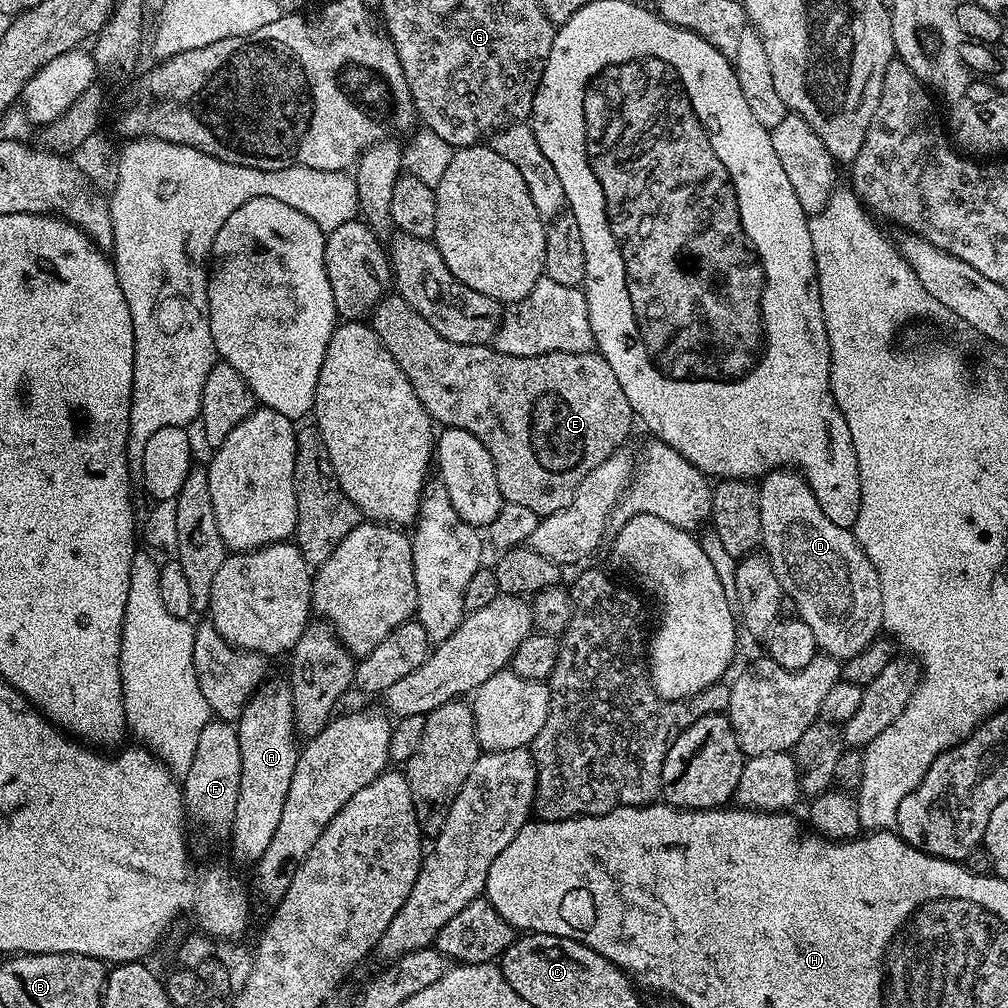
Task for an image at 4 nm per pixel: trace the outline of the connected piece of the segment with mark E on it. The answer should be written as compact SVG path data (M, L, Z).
M398 294L385 295L383 300L376 303L376 309L372 311L370 317L370 327L378 334L382 346L386 346L386 350L390 350L390 354L394 358L394 362L398 362L402 374L406 374L406 378L410 378L410 386L414 386L414 394L418 394L418 402L422 402L422 406L428 411L433 421L444 428L464 428L470 434L474 434L474 438L478 438L478 442L482 442L482 446L486 446L486 450L490 450L490 458L494 458L494 474L498 474L498 490L504 501L518 502L518 506L527 506L541 518L562 510L570 503L575 498L575 491L578 490L582 480L600 463L621 451L625 447L623 445L624 439L632 432L634 413L630 402L622 390L622 385L618 383L618 377L614 374L614 370L610 370L610 362L606 362L606 358L600 355L599 351L546 352L537 356L504 356L488 344L450 342L446 338L442 338L442 334L438 334L438 330L434 330L434 326L430 326L430 322L426 322L426 318L422 318L422 314L418 314L418 310L411 308Z

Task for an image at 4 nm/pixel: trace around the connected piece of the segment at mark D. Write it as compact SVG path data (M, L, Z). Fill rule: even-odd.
M777 470L768 473L758 484L760 490L760 513L762 514L763 551L772 563L778 582L784 587L784 595L794 598L794 606L800 611L799 619L814 630L817 649L823 655L833 656L841 662L862 654L864 650L881 635L882 622L882 586L878 574L866 558L860 543L856 541L855 531L834 526L826 518L824 508L818 506L818 498L796 470Z

